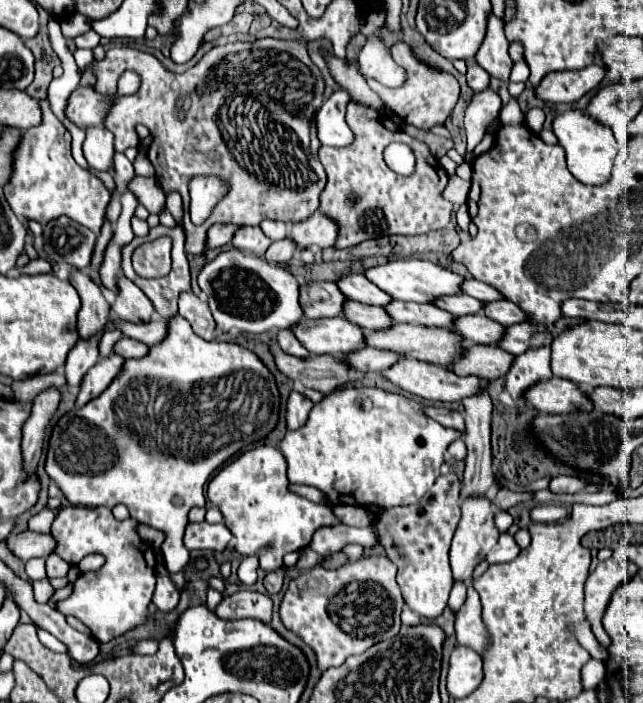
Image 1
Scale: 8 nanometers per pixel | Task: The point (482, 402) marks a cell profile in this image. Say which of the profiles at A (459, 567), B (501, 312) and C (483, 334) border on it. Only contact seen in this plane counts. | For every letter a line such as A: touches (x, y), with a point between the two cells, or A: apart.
A: touches (475, 494)
B: apart
C: apart

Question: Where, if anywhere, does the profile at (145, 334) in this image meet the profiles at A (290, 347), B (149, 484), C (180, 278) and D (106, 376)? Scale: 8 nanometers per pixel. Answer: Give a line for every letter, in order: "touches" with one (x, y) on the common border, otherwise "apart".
A: apart
B: touches (165, 336)
C: touches (162, 317)
D: apart

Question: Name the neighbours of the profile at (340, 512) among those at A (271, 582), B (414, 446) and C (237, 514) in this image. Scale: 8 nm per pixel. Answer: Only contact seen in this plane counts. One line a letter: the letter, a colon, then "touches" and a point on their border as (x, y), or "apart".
A: apart
B: touches (350, 505)
C: touches (335, 516)

